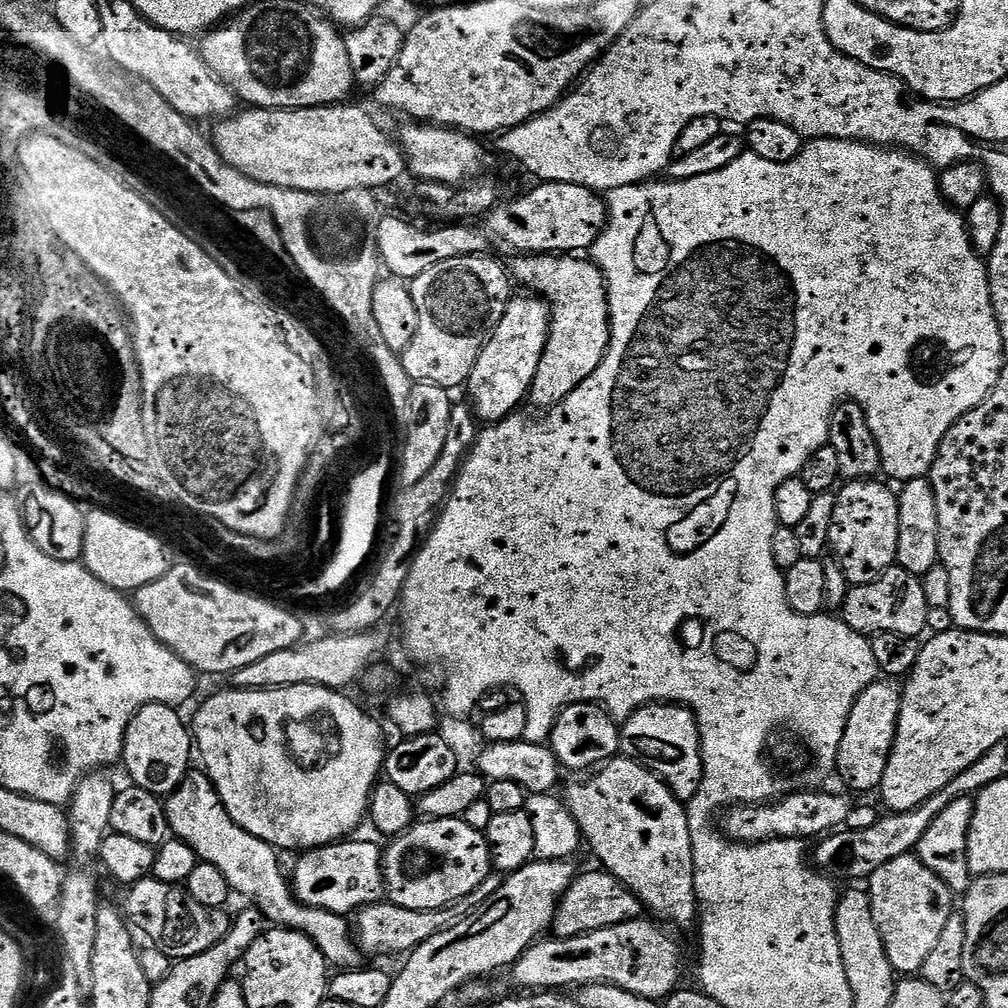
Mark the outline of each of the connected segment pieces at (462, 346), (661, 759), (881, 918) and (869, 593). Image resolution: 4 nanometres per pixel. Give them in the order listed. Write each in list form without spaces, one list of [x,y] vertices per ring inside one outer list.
[[[481,254],[478,256],[467,256],[466,258],[450,258],[450,262],[438,262],[434,266],[430,266],[430,270],[426,270],[426,274],[418,274],[418,278],[411,281],[410,287],[412,297],[414,298],[414,306],[418,306],[418,330],[414,334],[414,342],[410,342],[410,346],[406,346],[406,350],[399,359],[401,366],[406,370],[406,374],[415,383],[433,384],[434,386],[442,386],[449,390],[455,390],[455,388],[463,389],[467,385],[470,374],[474,370],[474,362],[478,362],[478,354],[482,354],[488,337],[492,335],[492,332],[498,326],[498,322],[506,310],[508,301],[514,295],[514,284],[510,279],[509,273],[506,271],[505,265],[503,268],[498,261],[491,260],[490,257],[491,255]]]
[[[647,704],[638,709],[629,720],[623,721],[620,729],[620,751],[629,760],[637,760],[651,772],[663,780],[665,786],[678,797],[687,802],[698,794],[698,786],[702,786],[702,754],[700,753],[700,731],[696,725],[696,715],[679,704]]]
[[[915,854],[894,858],[894,862],[886,862],[886,866],[874,870],[872,877],[866,881],[866,891],[870,898],[874,922],[878,922],[878,934],[882,934],[882,942],[886,946],[886,958],[890,958],[890,966],[897,974],[919,973],[922,962],[926,962],[926,958],[938,943],[938,934],[942,934],[946,922],[954,914],[954,893],[948,889],[946,882],[942,882],[942,878],[938,878],[938,874],[934,874],[934,870],[930,870],[930,866],[926,866]]]
[[[893,566],[887,568],[874,582],[849,587],[844,599],[842,619],[846,626],[850,626],[850,630],[869,638],[878,634],[902,634],[920,638],[926,632],[928,610],[920,577],[910,574],[904,568]]]

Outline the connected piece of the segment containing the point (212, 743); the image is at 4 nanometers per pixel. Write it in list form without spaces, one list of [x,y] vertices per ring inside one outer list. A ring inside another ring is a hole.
[[[295,684],[285,688],[250,688],[233,687],[232,692],[216,692],[196,712],[196,728],[194,724],[194,748],[201,760],[203,771],[208,773],[212,780],[216,793],[224,804],[225,810],[234,818],[242,830],[254,834],[262,842],[272,845],[277,850],[284,848],[323,848],[325,844],[335,844],[345,838],[351,837],[352,832],[360,823],[365,823],[370,812],[372,790],[378,783],[378,777],[384,770],[384,758],[386,755],[386,743],[384,744],[384,732],[380,724],[368,712],[363,712],[350,697],[344,696],[343,691],[317,684]]]

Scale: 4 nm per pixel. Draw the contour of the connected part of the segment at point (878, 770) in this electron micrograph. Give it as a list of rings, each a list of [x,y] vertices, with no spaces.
[[[878,678],[854,702],[854,710],[850,710],[850,718],[846,722],[846,734],[842,734],[842,746],[838,746],[838,758],[836,759],[835,771],[840,772],[840,780],[853,793],[872,792],[875,793],[882,782],[882,774],[886,774],[886,762],[890,762],[890,750],[896,741],[898,730],[898,714],[902,706],[902,691],[899,683],[888,678]]]

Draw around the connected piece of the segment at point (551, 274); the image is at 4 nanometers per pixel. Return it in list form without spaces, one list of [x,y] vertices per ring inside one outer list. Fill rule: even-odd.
[[[516,254],[511,258],[511,279],[517,285],[525,284],[529,293],[539,294],[547,300],[552,314],[546,350],[542,354],[542,362],[538,362],[538,374],[534,374],[530,393],[530,404],[532,400],[534,407],[547,410],[560,404],[580,383],[590,378],[590,374],[598,370],[602,358],[608,353],[608,343],[612,337],[608,317],[608,286],[604,282],[604,273],[600,267],[591,259],[581,258],[576,254]]]

